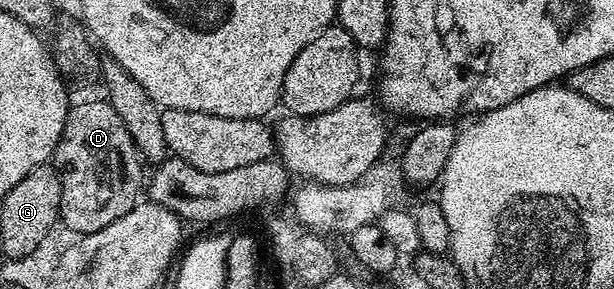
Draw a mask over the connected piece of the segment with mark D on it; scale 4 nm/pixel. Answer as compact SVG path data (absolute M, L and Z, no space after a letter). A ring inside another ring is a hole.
M108 99L85 100L70 107L51 163L61 179L59 220L75 233L84 234L110 226L139 201L137 191L143 188L141 154L127 126L123 126L123 118L115 114Z

